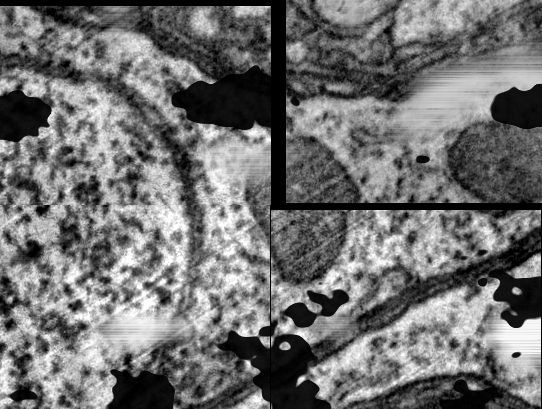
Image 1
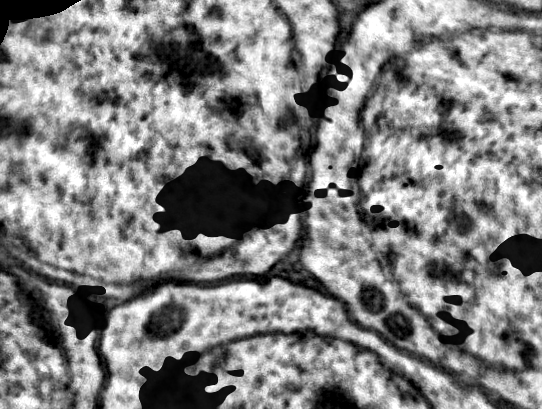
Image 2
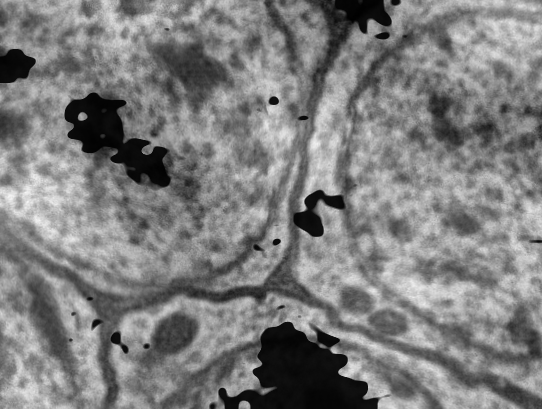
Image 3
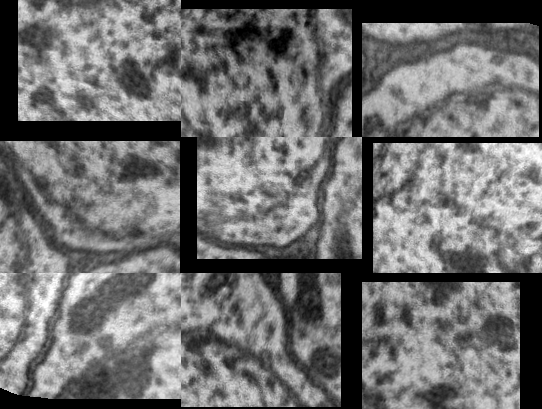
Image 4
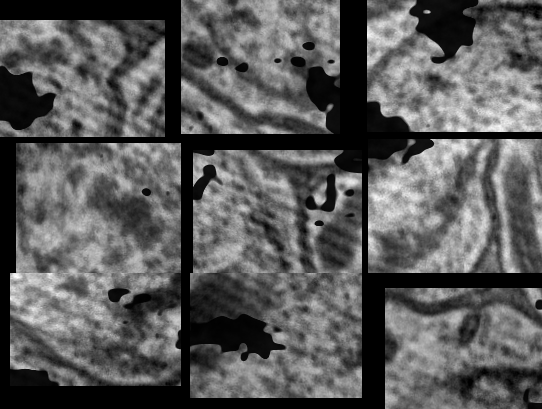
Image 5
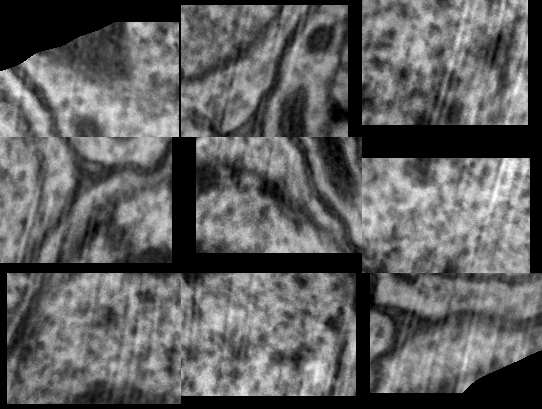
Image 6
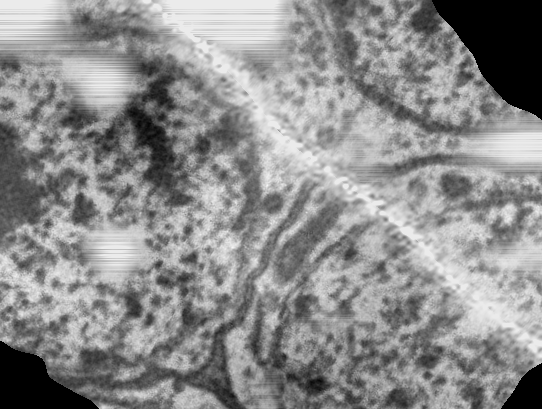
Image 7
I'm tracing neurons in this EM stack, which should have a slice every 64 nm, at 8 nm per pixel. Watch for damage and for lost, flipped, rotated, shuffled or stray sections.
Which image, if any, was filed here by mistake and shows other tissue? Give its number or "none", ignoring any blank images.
1

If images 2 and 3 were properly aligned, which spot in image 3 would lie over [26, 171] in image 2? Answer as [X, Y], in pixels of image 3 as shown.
[24, 166]

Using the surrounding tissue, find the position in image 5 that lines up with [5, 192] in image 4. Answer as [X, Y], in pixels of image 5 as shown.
[30, 358]

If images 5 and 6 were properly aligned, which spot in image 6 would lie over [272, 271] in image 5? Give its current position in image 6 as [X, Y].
[15, 133]

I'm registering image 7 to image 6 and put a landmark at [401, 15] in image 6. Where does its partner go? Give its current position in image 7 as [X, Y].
[499, 244]

